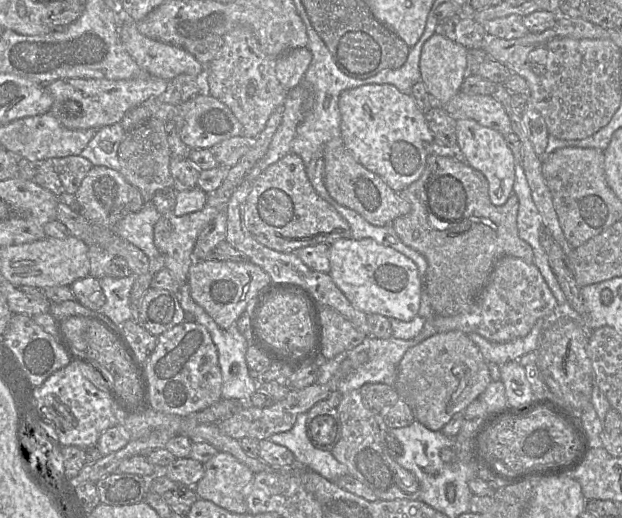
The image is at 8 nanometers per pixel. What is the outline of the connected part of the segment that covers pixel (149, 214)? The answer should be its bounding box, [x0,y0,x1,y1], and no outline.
[114,202,161,259]

